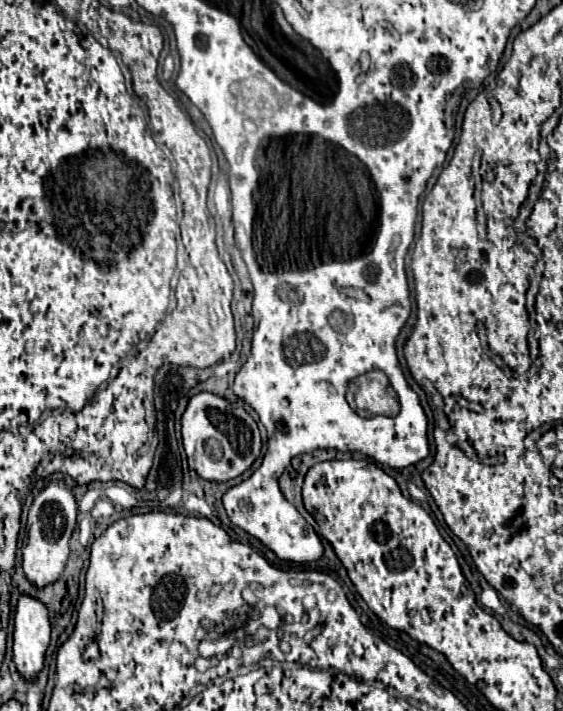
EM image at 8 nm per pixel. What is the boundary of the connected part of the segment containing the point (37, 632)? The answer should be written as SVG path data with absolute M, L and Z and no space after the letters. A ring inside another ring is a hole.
M21 595L15 613L13 661L23 679L35 681L37 673L43 669L49 635L51 623L47 607L29 595Z

